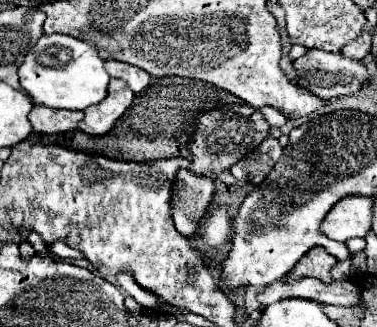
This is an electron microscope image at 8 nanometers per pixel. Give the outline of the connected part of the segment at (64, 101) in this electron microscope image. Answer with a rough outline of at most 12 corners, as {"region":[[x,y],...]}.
{"region":[[41,35],[19,67],[35,105],[87,109],[109,75],[87,41]]}

